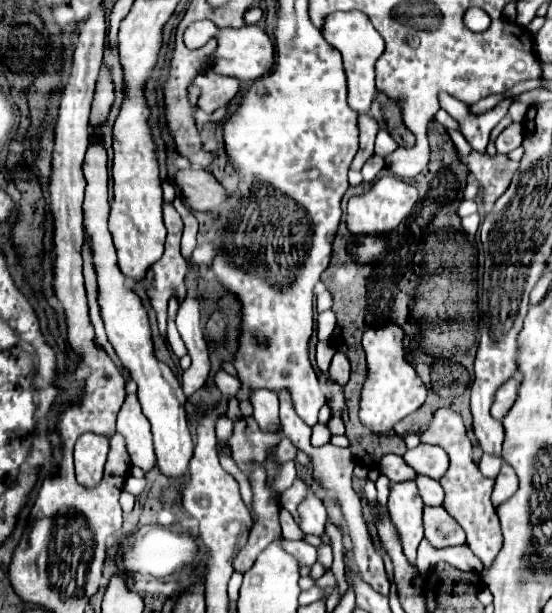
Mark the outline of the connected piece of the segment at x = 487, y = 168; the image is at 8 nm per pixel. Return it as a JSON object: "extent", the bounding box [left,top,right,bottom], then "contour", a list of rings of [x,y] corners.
{"extent":[461,152,517,204],"contour":[[[471,152],[467,158],[461,160],[469,166],[471,174],[481,184],[481,200],[485,204],[495,202],[505,192],[513,172],[517,170],[517,162],[511,162],[507,156],[501,154],[491,158],[487,154]]]}

